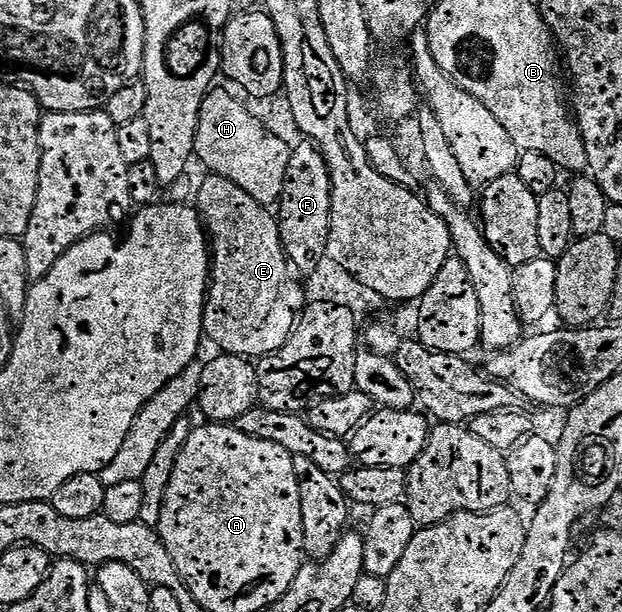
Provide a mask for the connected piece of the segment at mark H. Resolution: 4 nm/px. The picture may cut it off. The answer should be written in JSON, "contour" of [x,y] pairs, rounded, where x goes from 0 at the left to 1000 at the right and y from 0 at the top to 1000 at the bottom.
{"contour":[[[342,142],[328,160],[320,178],[318,216],[314,217],[314,260],[346,289],[370,294],[389,307],[408,327],[429,338],[449,332],[453,307],[458,304],[460,275],[469,253],[468,234],[431,212],[423,199],[412,193],[379,158],[367,149]]]}

